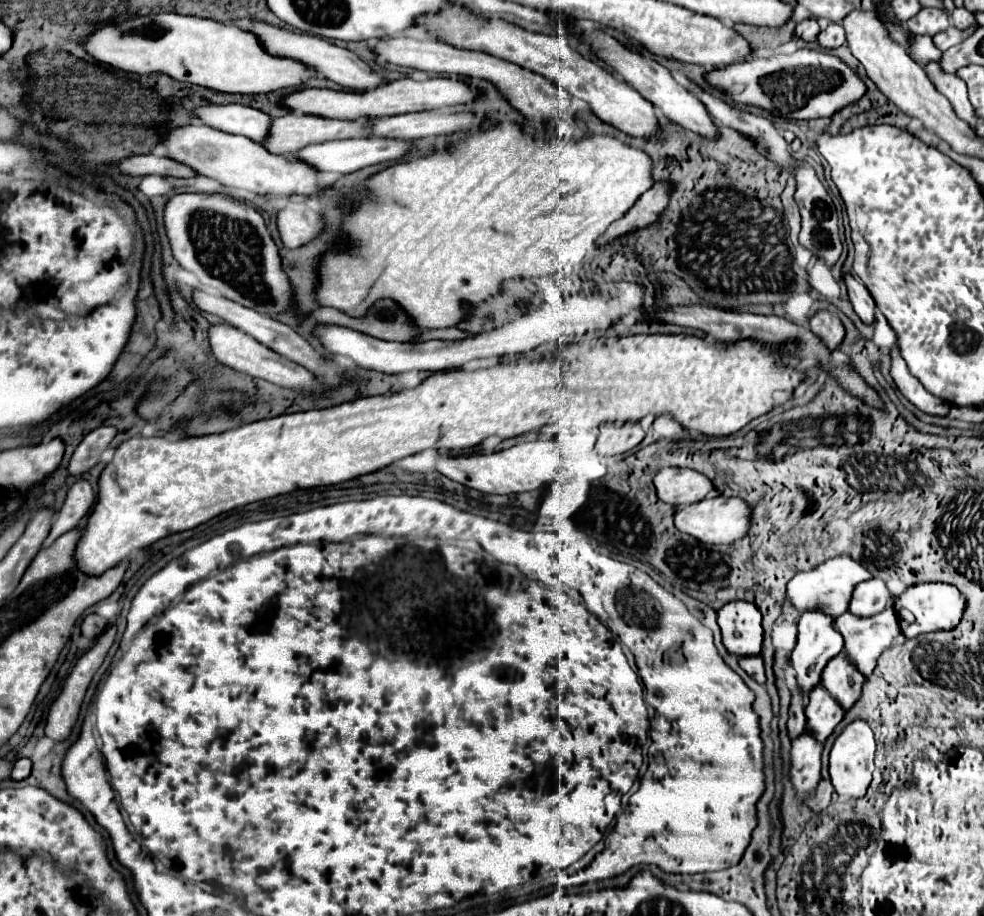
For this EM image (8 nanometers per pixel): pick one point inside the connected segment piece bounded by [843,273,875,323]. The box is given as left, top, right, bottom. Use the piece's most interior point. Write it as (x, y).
(862, 302)

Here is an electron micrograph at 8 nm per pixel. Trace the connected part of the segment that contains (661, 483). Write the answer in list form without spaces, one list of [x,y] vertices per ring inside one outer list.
[[[667,467],[655,475],[657,497],[665,503],[697,503],[711,491],[711,479],[695,469]]]

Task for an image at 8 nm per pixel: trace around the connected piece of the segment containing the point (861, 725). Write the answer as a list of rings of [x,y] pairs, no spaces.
[[[857,719],[849,723],[841,735],[835,739],[831,755],[829,755],[829,775],[835,791],[841,797],[863,797],[873,773],[873,755],[875,755],[875,739],[869,723],[863,719]]]

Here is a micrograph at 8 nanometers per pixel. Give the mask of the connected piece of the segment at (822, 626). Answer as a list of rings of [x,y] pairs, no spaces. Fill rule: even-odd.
[[[807,611],[807,613],[801,615],[801,619],[799,619],[797,645],[795,645],[793,653],[791,653],[791,667],[795,669],[797,687],[801,687],[801,691],[805,691],[805,697],[809,695],[809,691],[811,691],[813,687],[817,687],[825,663],[827,663],[829,659],[833,659],[835,655],[839,655],[841,649],[843,649],[843,637],[841,637],[841,633],[833,627],[833,617],[823,615],[823,613],[819,613],[819,611]]]

